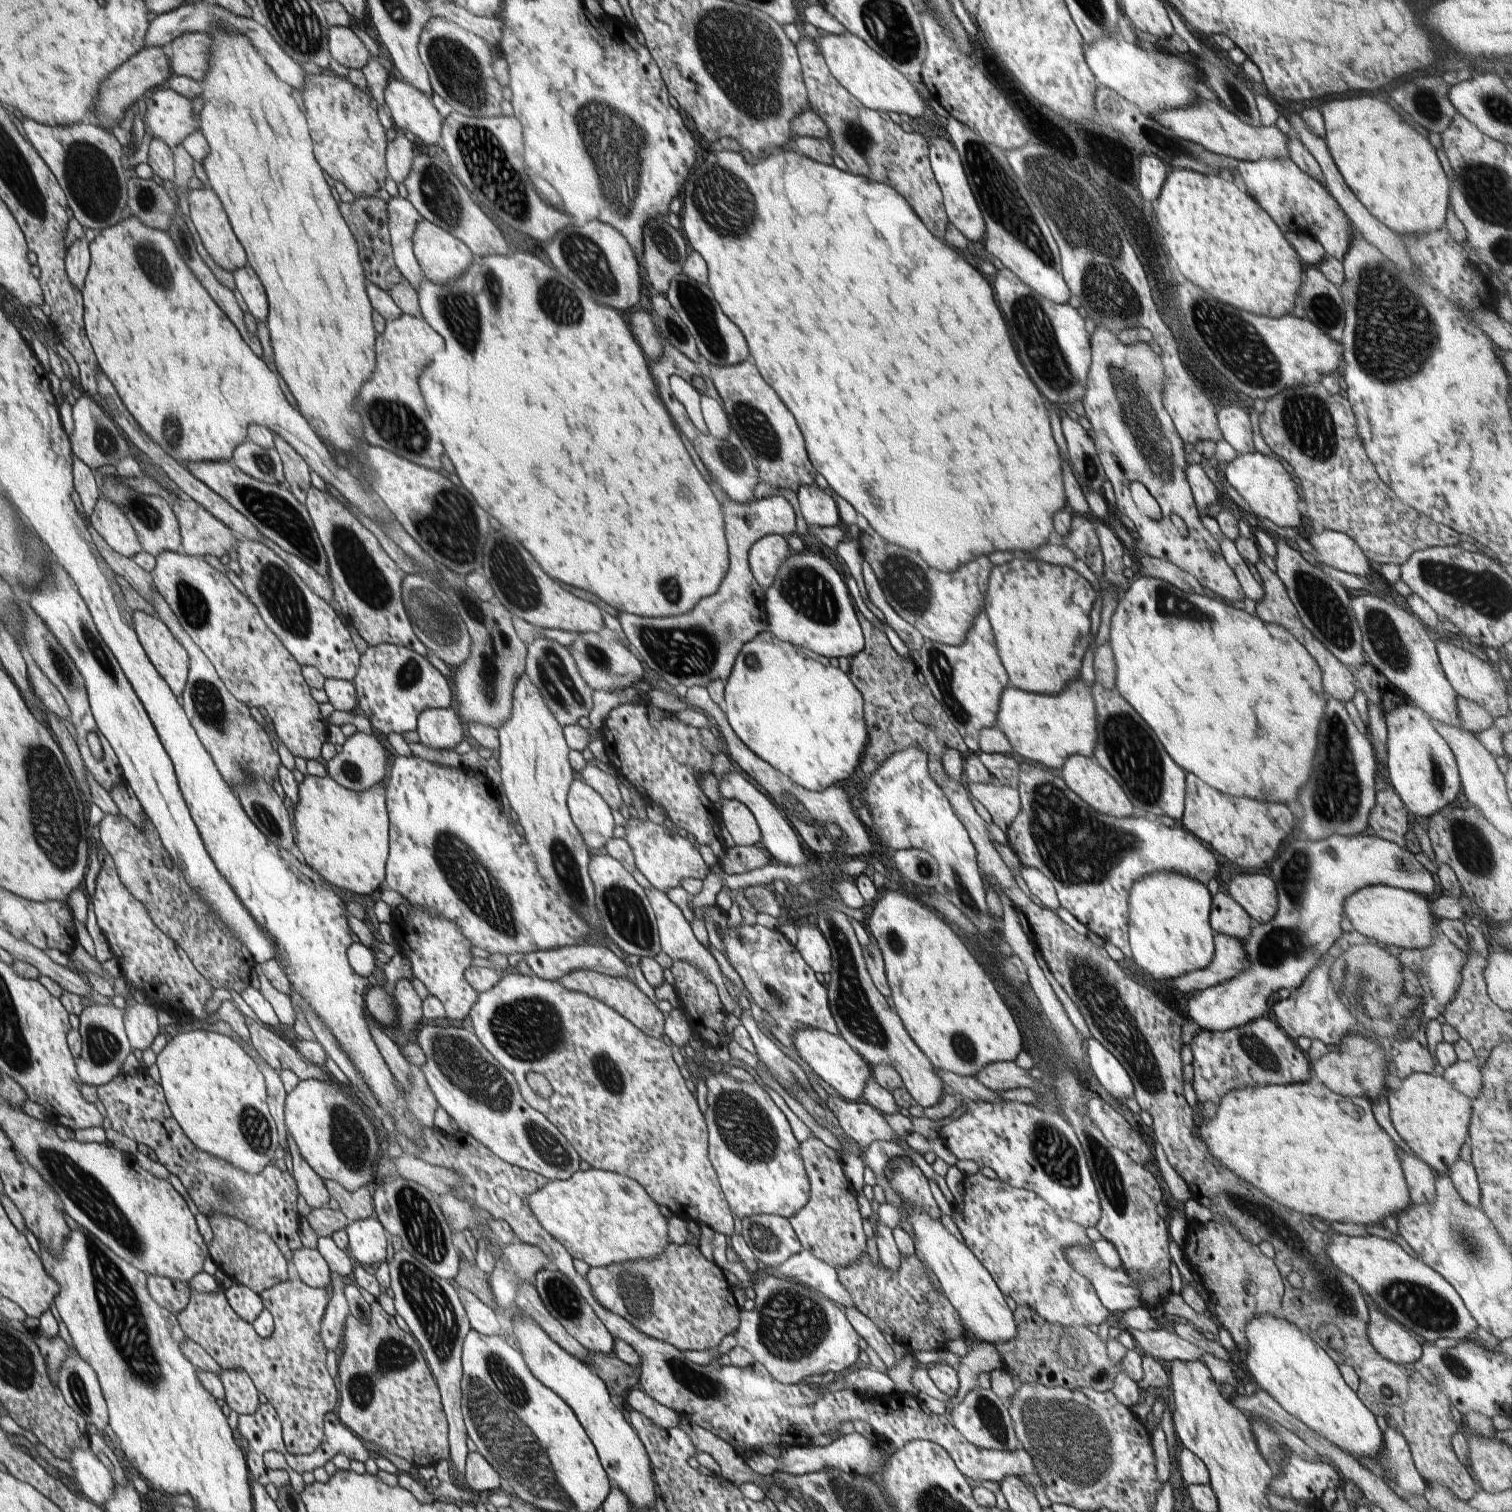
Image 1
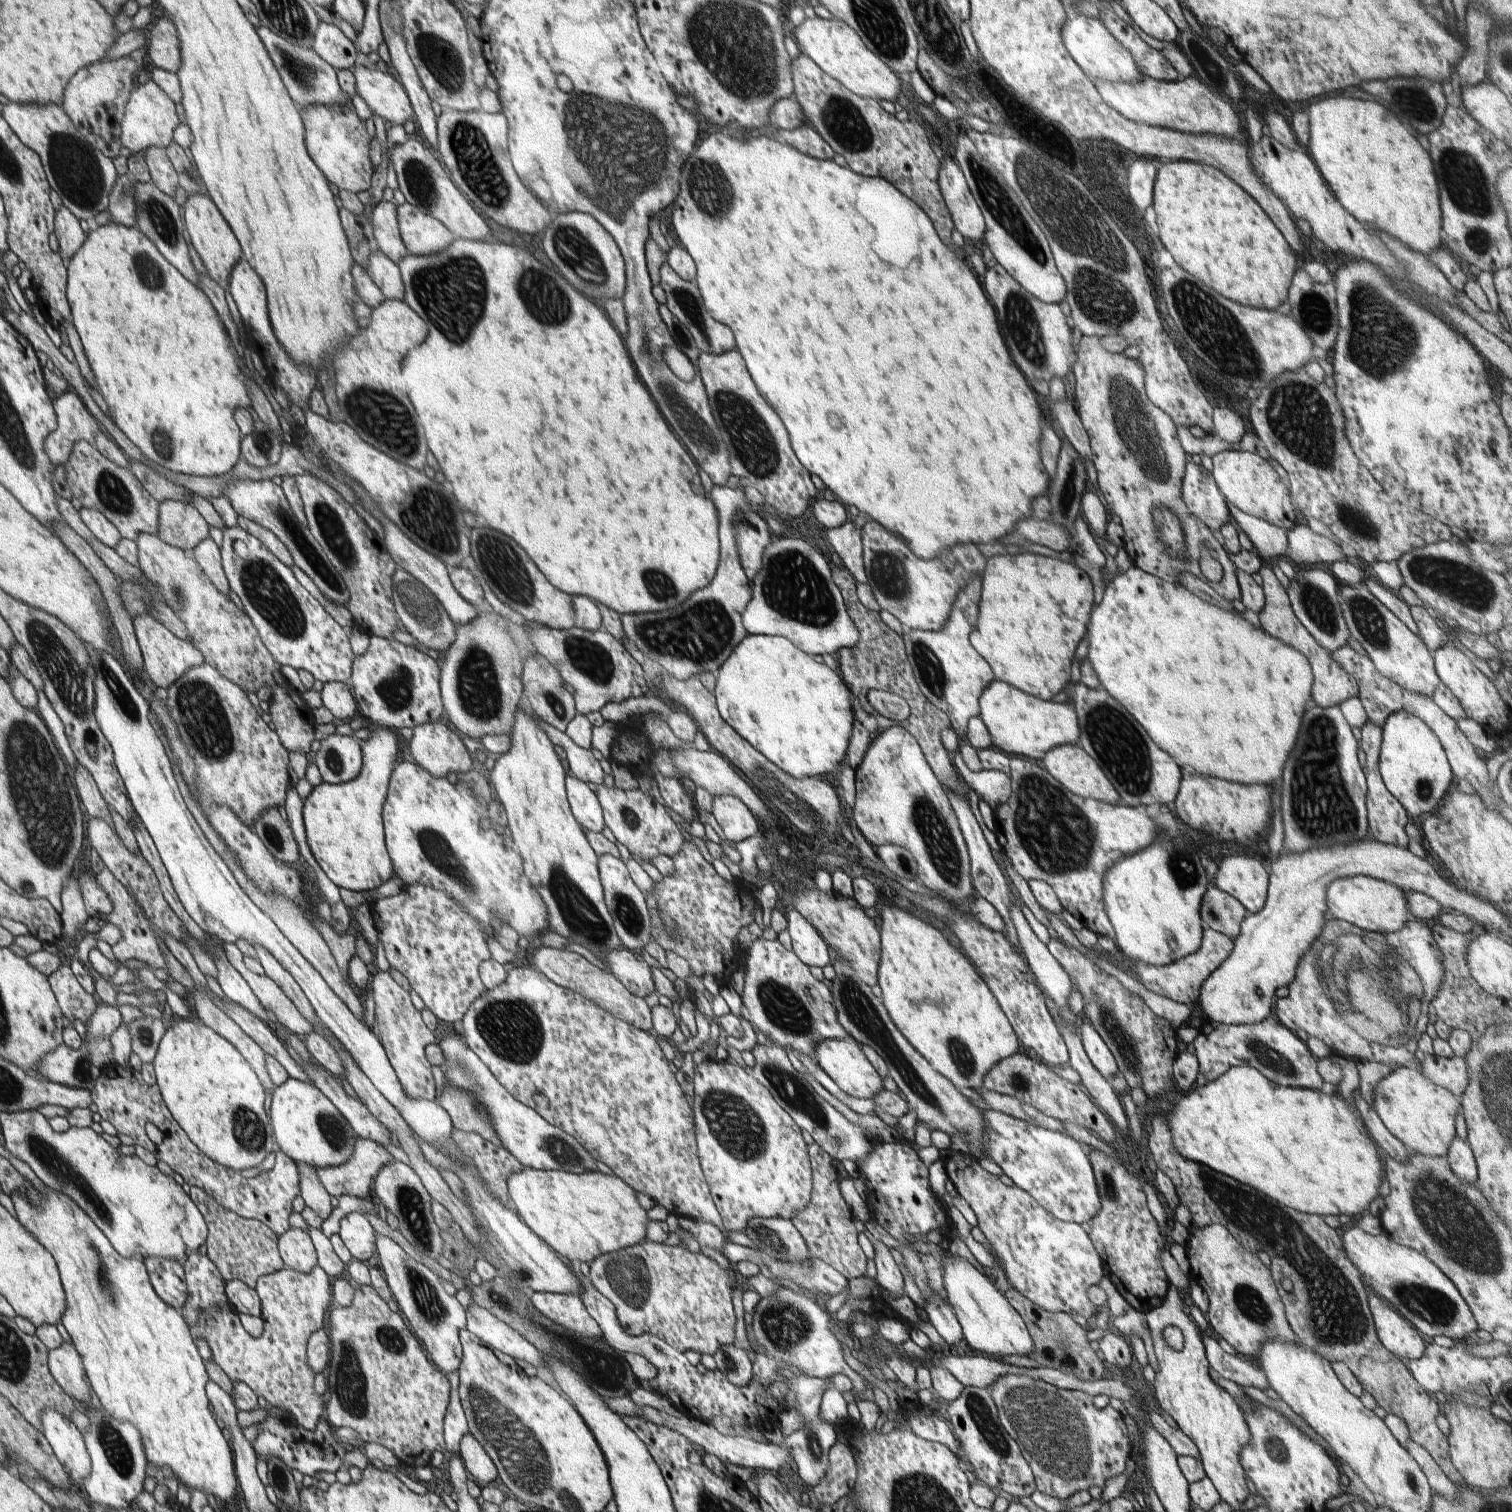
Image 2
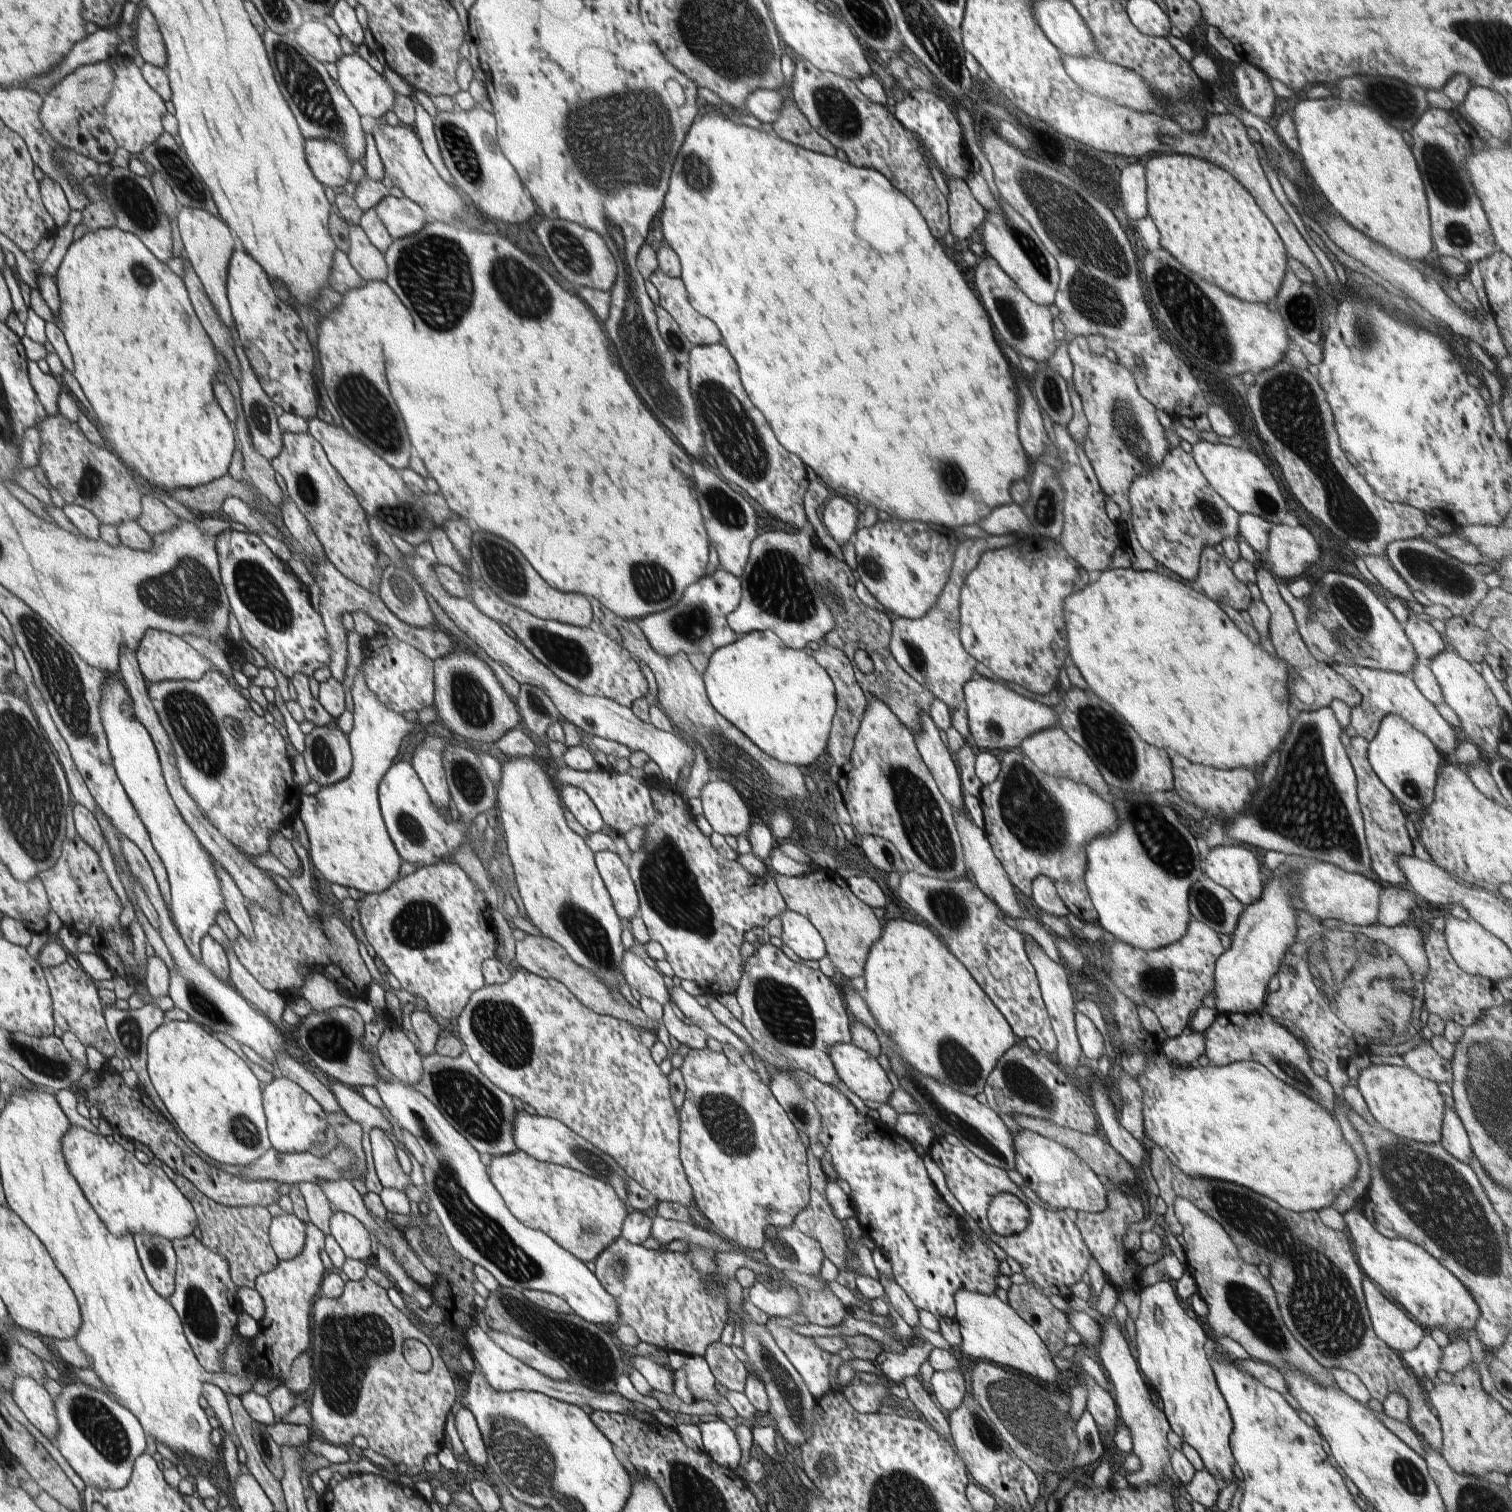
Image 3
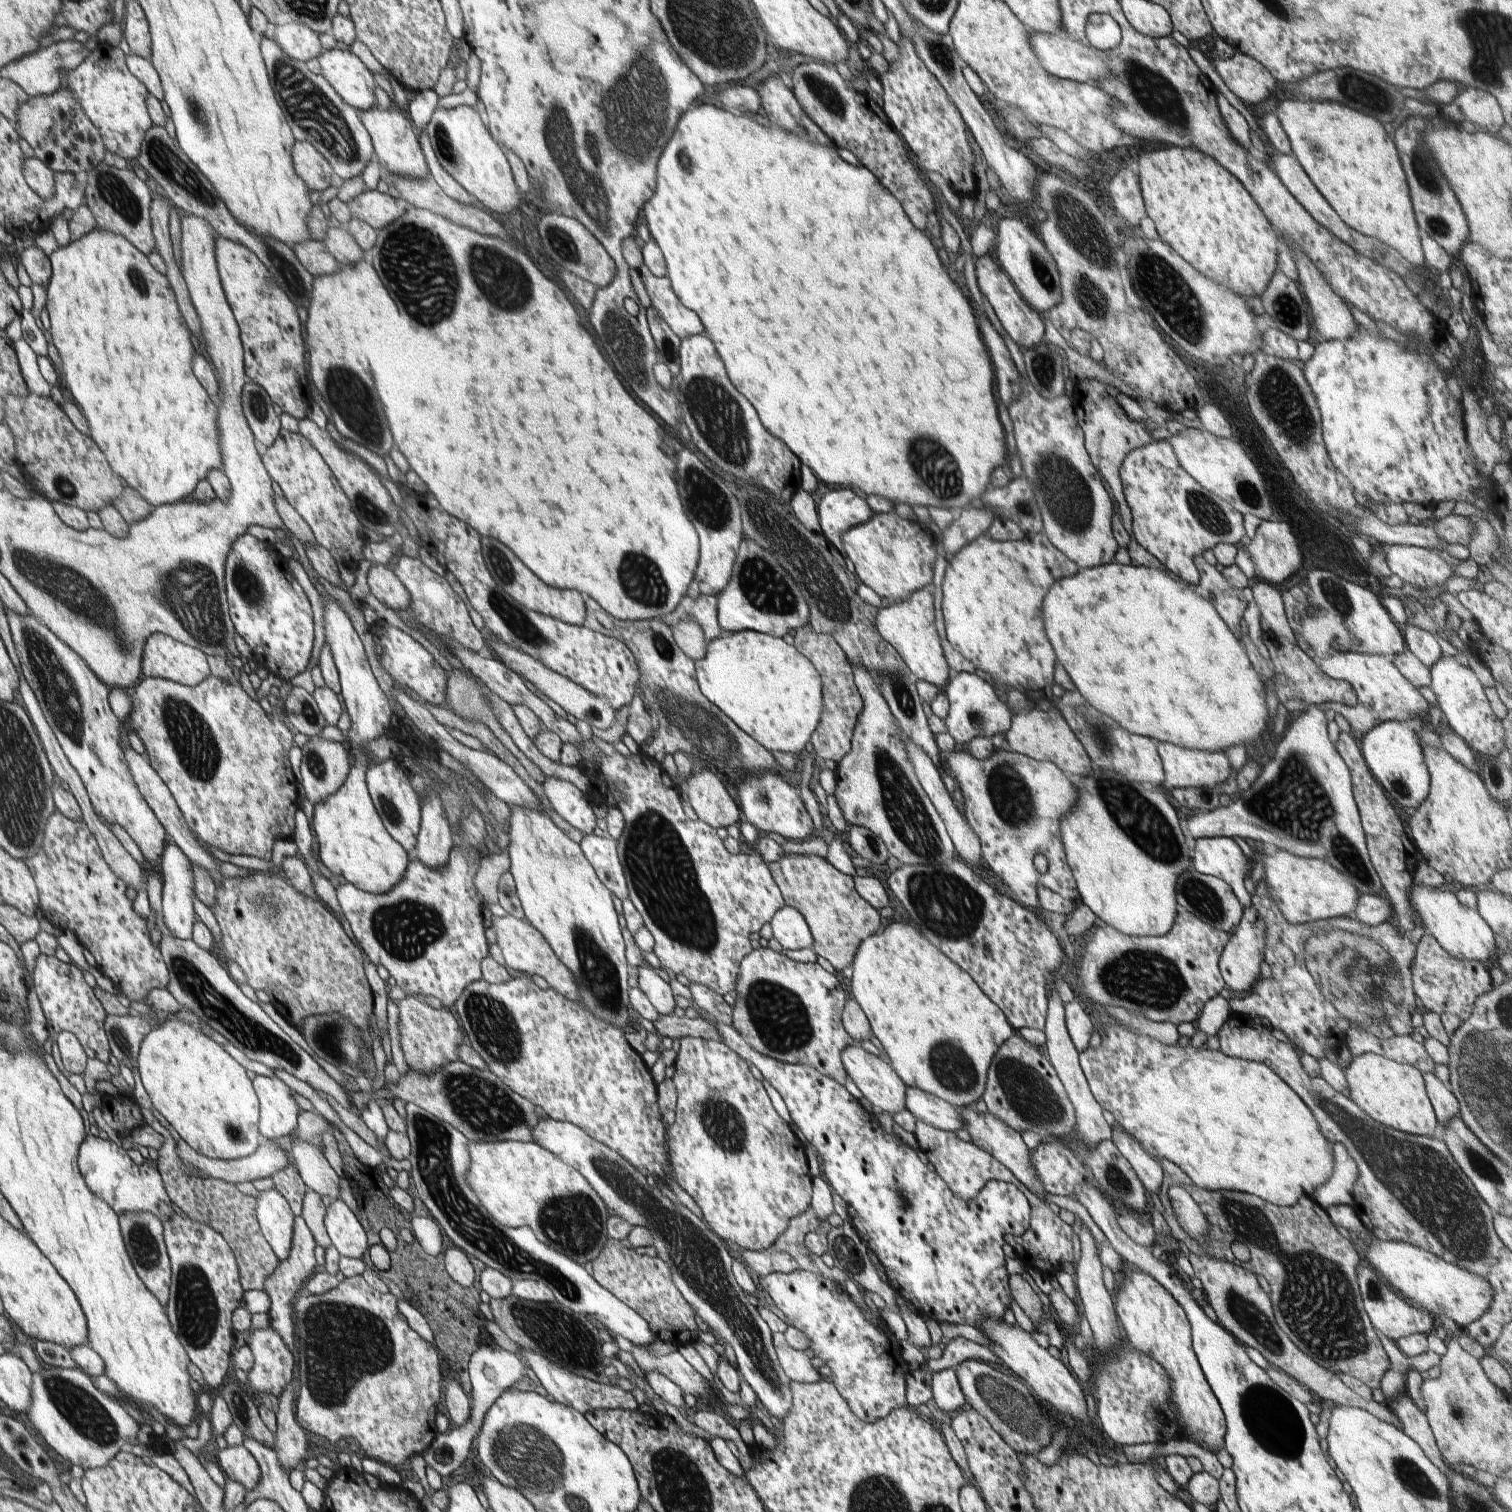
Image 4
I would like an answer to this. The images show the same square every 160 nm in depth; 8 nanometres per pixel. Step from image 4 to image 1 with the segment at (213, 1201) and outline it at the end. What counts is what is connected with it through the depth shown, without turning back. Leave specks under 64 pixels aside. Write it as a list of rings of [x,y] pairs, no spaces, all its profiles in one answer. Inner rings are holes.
[[[211,1215],[208,1217],[210,1226],[213,1230],[214,1239],[209,1244],[211,1258],[215,1264],[223,1270],[234,1283],[240,1283],[262,1296],[265,1290],[276,1287],[281,1282],[288,1280],[287,1260],[282,1254],[281,1249],[273,1241],[271,1236],[265,1232],[260,1232],[250,1228],[245,1222],[226,1215]]]

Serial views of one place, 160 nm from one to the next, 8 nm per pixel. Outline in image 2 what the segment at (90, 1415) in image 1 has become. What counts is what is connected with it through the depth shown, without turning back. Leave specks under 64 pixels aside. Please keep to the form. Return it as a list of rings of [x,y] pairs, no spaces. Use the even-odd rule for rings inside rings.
[[[62,1341],[57,1349],[49,1351],[49,1371],[54,1380],[57,1380],[57,1383],[65,1389],[68,1396],[82,1402],[87,1407],[90,1405],[92,1392],[90,1392],[90,1386],[88,1386],[88,1380],[86,1380],[87,1372],[84,1368],[83,1358],[72,1343]]]

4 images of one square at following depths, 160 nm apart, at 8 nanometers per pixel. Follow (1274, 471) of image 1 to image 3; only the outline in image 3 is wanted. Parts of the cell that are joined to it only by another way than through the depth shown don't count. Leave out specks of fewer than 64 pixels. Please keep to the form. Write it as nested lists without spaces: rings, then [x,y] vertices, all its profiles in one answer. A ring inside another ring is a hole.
[[[1200,440],[1191,452],[1200,470],[1226,502],[1239,512],[1261,516],[1273,525],[1282,525],[1288,516],[1286,500],[1268,466],[1252,450]]]

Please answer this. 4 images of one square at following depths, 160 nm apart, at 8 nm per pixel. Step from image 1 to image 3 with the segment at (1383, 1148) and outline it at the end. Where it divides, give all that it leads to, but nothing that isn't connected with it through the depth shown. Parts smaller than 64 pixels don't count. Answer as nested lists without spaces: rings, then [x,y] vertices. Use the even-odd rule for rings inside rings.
[[[1162,1048],[1156,1055],[1144,1055],[1148,1061],[1148,1067],[1145,1074],[1136,1080],[1143,1090],[1143,1117],[1147,1143],[1156,1143],[1171,1158],[1175,1166],[1183,1170],[1187,1175],[1239,1184],[1275,1200],[1285,1209],[1296,1212],[1318,1211],[1321,1208],[1328,1208],[1333,1203],[1333,1200],[1337,1199],[1338,1195],[1357,1179],[1360,1168],[1357,1152],[1350,1146],[1347,1138],[1342,1135],[1340,1123],[1338,1123],[1335,1116],[1333,1117],[1333,1114],[1318,1101],[1311,1099],[1296,1087],[1275,1077],[1268,1068],[1260,1063],[1256,1061],[1236,1061],[1221,1067],[1213,1067],[1209,1064],[1202,1068],[1194,1064],[1193,1066],[1176,1065],[1176,1068],[1172,1068]]]

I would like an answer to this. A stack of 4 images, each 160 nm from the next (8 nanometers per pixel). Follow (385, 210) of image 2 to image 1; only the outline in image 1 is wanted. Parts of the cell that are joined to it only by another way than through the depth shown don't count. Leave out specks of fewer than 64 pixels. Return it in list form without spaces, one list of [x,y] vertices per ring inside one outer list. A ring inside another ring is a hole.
[[[390,197],[387,202],[393,257],[398,270],[417,291],[425,279],[413,251],[413,234],[423,216],[403,197]]]

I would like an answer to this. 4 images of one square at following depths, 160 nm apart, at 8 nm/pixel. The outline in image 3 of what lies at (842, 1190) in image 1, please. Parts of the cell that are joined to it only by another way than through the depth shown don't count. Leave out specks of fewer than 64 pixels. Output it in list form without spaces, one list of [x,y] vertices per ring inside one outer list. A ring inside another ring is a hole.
[[[799,1132],[800,1139],[807,1149],[807,1165],[809,1168],[809,1177],[811,1180],[811,1187],[809,1188],[809,1195],[811,1196],[808,1206],[801,1210],[794,1219],[794,1226],[800,1229],[806,1236],[813,1238],[820,1244],[823,1250],[825,1259],[828,1259],[836,1268],[838,1268],[838,1278],[836,1283],[840,1284],[841,1287],[845,1286],[851,1292],[857,1293],[856,1278],[860,1275],[854,1270],[850,1270],[848,1263],[846,1263],[846,1254],[848,1253],[846,1240],[848,1239],[848,1232],[842,1225],[841,1220],[834,1214],[834,1209],[830,1206],[828,1199],[826,1198],[826,1175],[822,1171],[820,1166],[820,1159],[814,1156],[812,1149],[810,1149],[810,1141],[808,1136],[804,1132]]]

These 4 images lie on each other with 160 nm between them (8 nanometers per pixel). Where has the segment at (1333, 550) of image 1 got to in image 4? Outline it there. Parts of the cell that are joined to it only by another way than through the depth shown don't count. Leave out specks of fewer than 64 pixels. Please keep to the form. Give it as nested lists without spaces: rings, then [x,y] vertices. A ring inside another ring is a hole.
[[[1263,520],[1253,539],[1251,541],[1246,540],[1241,545],[1245,545],[1252,558],[1255,566],[1255,580],[1280,584],[1302,568],[1302,552],[1300,552],[1298,540],[1286,522]]]

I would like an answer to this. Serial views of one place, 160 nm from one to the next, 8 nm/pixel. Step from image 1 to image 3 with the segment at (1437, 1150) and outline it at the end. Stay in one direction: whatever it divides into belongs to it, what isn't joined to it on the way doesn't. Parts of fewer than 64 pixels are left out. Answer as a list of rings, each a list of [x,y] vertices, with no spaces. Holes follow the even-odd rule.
[[[1373,1064],[1364,1068],[1359,1074],[1358,1081],[1354,1082],[1358,1090],[1362,1093],[1371,1115],[1377,1120],[1384,1129],[1393,1132],[1400,1138],[1435,1145],[1441,1142],[1442,1125],[1445,1117],[1445,1103],[1443,1094],[1438,1088],[1438,1083],[1417,1075],[1406,1064],[1398,1065],[1376,1065]]]

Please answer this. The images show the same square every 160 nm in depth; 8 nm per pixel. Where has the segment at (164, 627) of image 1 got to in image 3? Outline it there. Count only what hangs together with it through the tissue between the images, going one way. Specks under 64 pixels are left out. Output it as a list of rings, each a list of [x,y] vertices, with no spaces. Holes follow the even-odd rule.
[[[158,629],[146,630],[145,634],[142,635],[141,642],[138,643],[135,653],[143,677],[146,681],[152,683],[169,680],[195,681],[202,679],[206,672],[217,670],[211,660],[192,648],[190,643],[185,641],[183,637]]]

